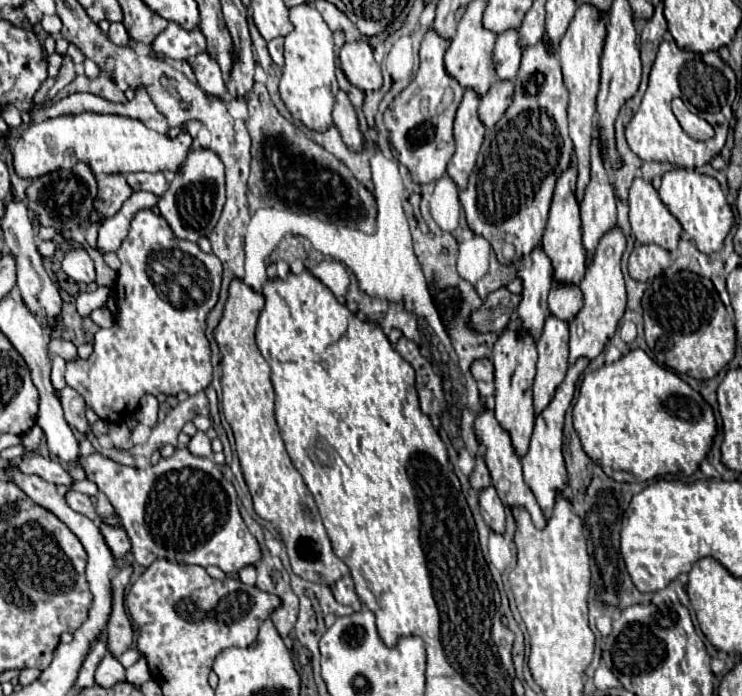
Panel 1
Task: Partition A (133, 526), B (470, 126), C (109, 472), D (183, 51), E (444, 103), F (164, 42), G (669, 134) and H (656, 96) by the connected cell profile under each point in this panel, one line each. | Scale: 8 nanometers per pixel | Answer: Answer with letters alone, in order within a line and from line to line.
A C
B
D F
E
G H

